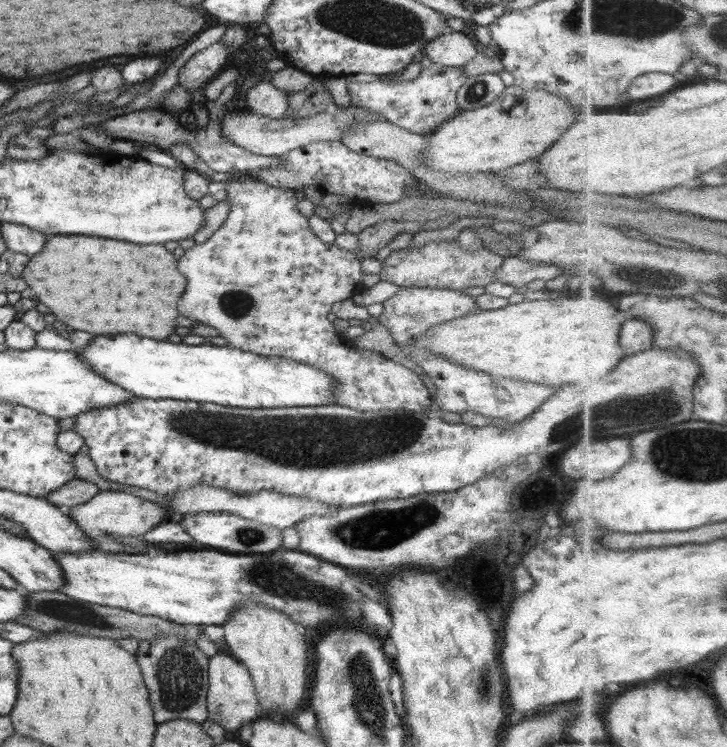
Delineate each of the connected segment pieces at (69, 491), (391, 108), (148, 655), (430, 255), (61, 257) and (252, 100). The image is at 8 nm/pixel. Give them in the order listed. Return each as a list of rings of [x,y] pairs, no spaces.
[[[76,478],[66,482],[62,488],[46,494],[45,498],[49,503],[66,510],[72,506],[80,506],[80,504],[88,502],[100,491],[97,484],[92,483],[92,481]]]
[[[431,63],[430,67],[422,69],[420,75],[412,80],[355,81],[349,82],[347,87],[352,107],[363,108],[404,130],[426,136],[436,130],[442,122],[446,122],[458,114],[457,92],[468,77],[468,73],[462,67]]]
[[[158,636],[154,640],[140,641],[136,658],[150,692],[153,717],[157,724],[176,718],[184,718],[196,724],[208,720],[206,695],[209,685],[209,658],[198,646],[192,646],[188,640],[180,640],[176,636]]]
[[[456,239],[449,241],[429,241],[424,246],[414,249],[392,251],[382,261],[379,277],[384,282],[392,282],[402,287],[424,287],[461,291],[464,288],[485,287],[496,282],[496,270],[502,266],[506,258],[492,251],[468,251],[462,249]]]
[[[48,236],[44,250],[30,258],[23,270],[23,279],[34,290],[34,298],[50,308],[64,324],[98,336],[138,334],[142,338],[166,340],[174,334],[178,300],[186,290],[186,278],[176,268],[176,258],[164,246],[136,246],[120,240],[84,238],[84,236]]]
[[[270,81],[252,84],[245,94],[248,112],[278,120],[292,118],[286,114],[289,107],[287,98],[285,92],[276,88]]]

